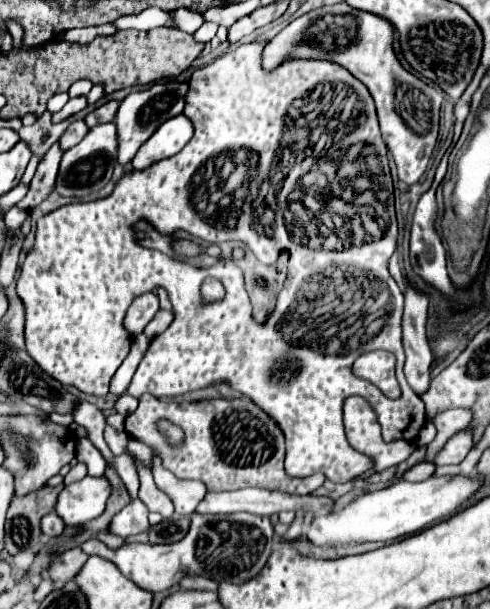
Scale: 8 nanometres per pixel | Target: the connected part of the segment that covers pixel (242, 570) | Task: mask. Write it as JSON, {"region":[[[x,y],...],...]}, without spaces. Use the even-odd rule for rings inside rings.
{"region":[[[193,513],[187,535],[169,545],[151,545],[151,543],[129,543],[121,545],[117,551],[111,551],[99,539],[89,539],[81,549],[87,555],[101,555],[113,561],[119,571],[139,585],[145,591],[159,593],[167,591],[173,585],[179,585],[185,575],[201,575],[213,581],[245,583],[253,579],[267,563],[273,549],[273,527],[269,517],[253,513],[233,513],[233,515],[203,515]]]}

